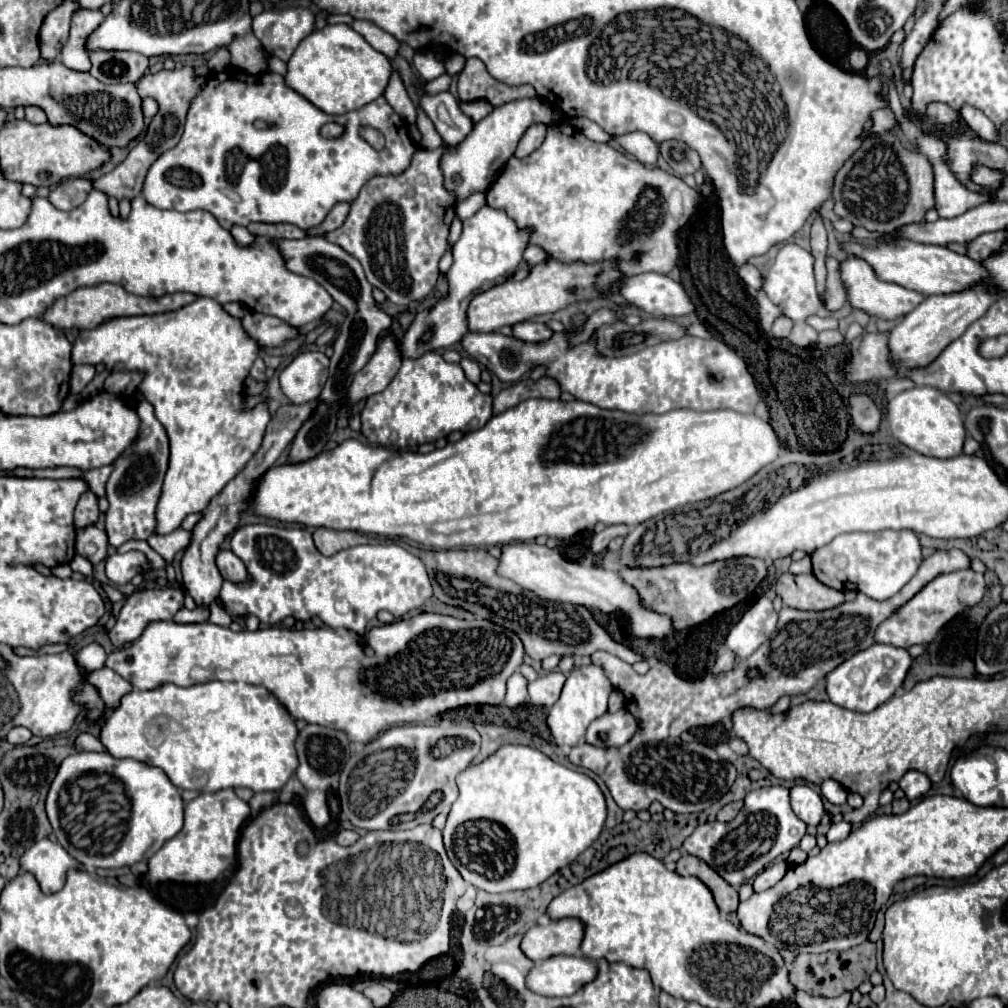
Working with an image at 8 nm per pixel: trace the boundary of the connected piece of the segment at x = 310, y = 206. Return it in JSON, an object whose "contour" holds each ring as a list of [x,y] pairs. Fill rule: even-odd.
{"contour":[[[238,68],[212,72],[204,90],[190,104],[180,142],[150,166],[142,196],[148,204],[162,210],[208,210],[226,230],[236,224],[248,226],[250,222],[288,222],[302,230],[310,230],[322,224],[334,204],[356,200],[360,188],[372,176],[396,176],[408,168],[416,146],[410,140],[408,126],[404,134],[404,126],[404,120],[392,110],[384,96],[348,114],[330,116],[288,88],[284,78],[276,76],[274,72],[262,72],[256,76],[240,72]],[[256,120],[272,122],[274,128],[258,130],[254,128]],[[328,122],[344,122],[344,134],[334,140],[322,138],[320,128]],[[368,124],[384,134],[386,144],[382,150],[374,150],[366,140],[360,138],[360,126]]]}

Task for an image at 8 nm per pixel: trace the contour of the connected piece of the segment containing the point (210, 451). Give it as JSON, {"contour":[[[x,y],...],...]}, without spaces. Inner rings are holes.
{"contour":[[[198,298],[196,302],[152,316],[120,316],[102,322],[92,330],[80,330],[72,344],[72,364],[104,364],[112,372],[140,372],[142,380],[138,392],[152,402],[156,418],[170,438],[170,466],[164,478],[162,496],[156,510],[158,534],[168,534],[180,526],[180,522],[194,512],[202,512],[208,502],[222,492],[222,488],[236,478],[248,460],[258,452],[264,430],[270,422],[270,412],[264,402],[254,408],[244,408],[244,380],[260,352],[256,340],[252,340],[238,318],[228,316],[222,304],[212,298]]]}

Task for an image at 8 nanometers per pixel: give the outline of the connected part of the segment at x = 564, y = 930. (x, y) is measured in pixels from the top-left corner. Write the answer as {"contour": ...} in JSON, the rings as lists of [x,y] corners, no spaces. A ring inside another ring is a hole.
{"contour":[[[578,918],[552,920],[546,926],[538,924],[526,932],[522,940],[522,952],[534,962],[558,954],[574,956],[580,950],[582,938],[584,938],[584,924]]]}

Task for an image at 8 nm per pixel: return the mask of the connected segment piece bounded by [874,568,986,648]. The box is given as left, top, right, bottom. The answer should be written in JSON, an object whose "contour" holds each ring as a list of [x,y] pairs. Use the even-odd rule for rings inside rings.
{"contour":[[[970,568],[940,574],[936,576],[936,580],[930,580],[920,592],[916,592],[916,596],[908,600],[908,604],[900,606],[892,616],[888,616],[888,620],[880,622],[876,628],[874,640],[878,644],[890,644],[898,648],[910,648],[914,644],[928,644],[948,620],[976,606],[982,600],[984,590],[986,590],[984,574],[978,574]]]}

